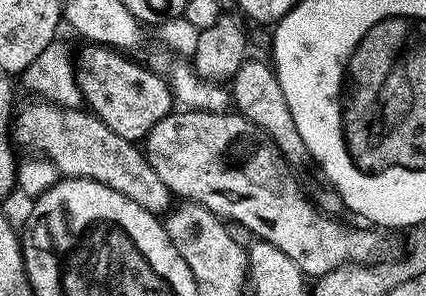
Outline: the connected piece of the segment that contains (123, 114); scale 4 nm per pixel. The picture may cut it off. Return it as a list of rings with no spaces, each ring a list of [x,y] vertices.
[[[86,44],[83,47],[83,50],[76,54],[74,79],[78,81],[83,103],[88,107],[89,113],[108,124],[108,128],[112,128],[116,136],[124,136],[124,140],[135,144],[141,143],[148,136],[148,132],[152,132],[152,128],[156,128],[156,124],[160,124],[160,120],[164,120],[164,116],[168,116],[175,109],[176,103],[170,92],[169,81],[163,75],[162,79],[156,71],[133,62],[130,56],[115,50],[113,46]]]

